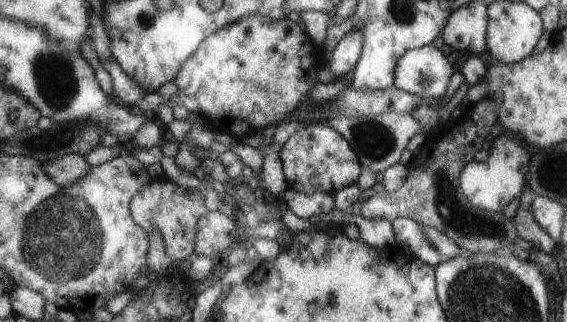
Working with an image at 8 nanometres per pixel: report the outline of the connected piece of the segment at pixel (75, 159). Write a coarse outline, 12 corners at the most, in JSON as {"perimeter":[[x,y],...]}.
{"perimeter":[[81,154],[42,163],[59,186],[72,186],[92,168]]}

